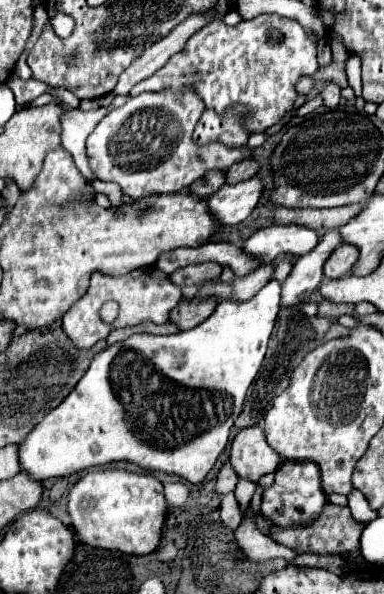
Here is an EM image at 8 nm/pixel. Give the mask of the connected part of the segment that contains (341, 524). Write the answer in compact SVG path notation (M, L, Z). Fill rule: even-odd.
M327 503L315 523L311 523L307 527L301 525L301 527L289 527L289 529L271 527L271 537L277 543L283 543L297 553L337 553L337 555L351 555L355 559L361 559L359 557L359 537L361 537L363 527L365 527L363 523L359 523L351 517L349 507L339 507L339 505Z

